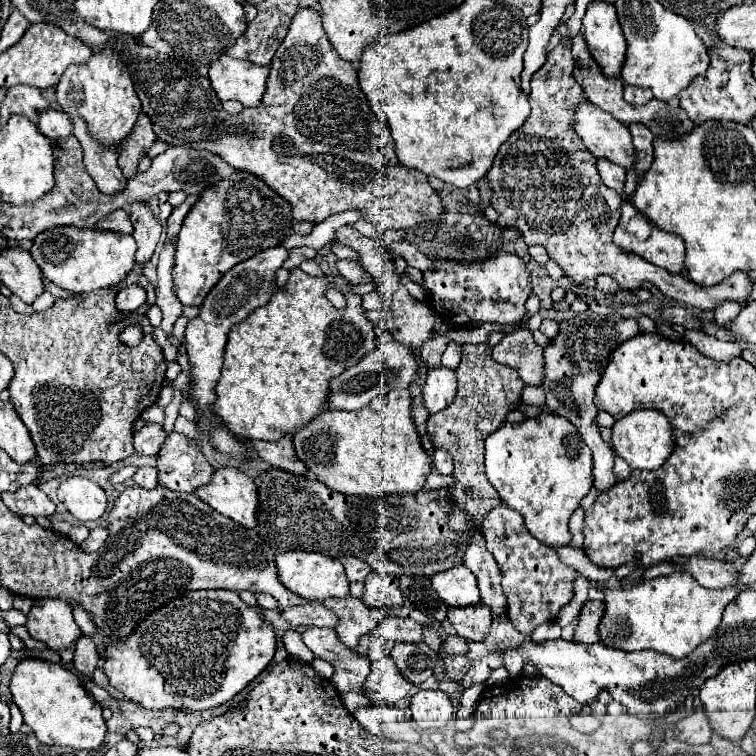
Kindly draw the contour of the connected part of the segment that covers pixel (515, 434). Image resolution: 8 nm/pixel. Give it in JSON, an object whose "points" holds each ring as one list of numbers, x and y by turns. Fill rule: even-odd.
{"points":[[543,412,537,418,527,418,523,424,505,422,497,432,485,440,485,474,497,490,499,498,525,520,527,530,545,546,561,548,573,546,571,532,567,528,569,516,581,506,581,500,593,488,593,458,589,446,579,436,577,428,557,414]]}

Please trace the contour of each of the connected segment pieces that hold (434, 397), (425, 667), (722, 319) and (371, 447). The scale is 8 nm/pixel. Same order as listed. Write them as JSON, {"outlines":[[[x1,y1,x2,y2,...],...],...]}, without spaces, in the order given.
{"outlines":[[[449,368,427,370,427,382,423,388,423,404,429,414,445,410,457,394,457,376]],[[425,642,423,644,395,644,389,656,393,658,401,676,413,686,433,676,433,668,437,662,437,654]],[[723,304,717,312,715,312,715,324,719,326,719,328,725,328,727,324,731,324,731,320,739,314,739,306,735,306,735,304]],[[395,390,361,410,323,412,293,436,295,454,319,482,341,494,417,494,431,472,431,458,421,444,411,410,411,392]]]}

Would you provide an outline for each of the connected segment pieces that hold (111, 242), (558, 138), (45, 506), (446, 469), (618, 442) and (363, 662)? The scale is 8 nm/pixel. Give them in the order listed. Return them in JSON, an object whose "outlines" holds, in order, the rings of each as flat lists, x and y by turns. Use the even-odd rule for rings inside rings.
{"outlines":[[[53,228,33,240,33,260,41,266,43,276,71,294,89,294,93,290,111,288,125,280,135,264,133,236,79,228]],[[561,42,549,52,547,62,531,76,531,114,525,124,511,134,511,140,499,148,487,174,493,190,491,206,499,212,497,224,515,226,527,246,543,246,549,258,561,266,563,274,573,284,583,284,585,280,609,274,623,290,635,290,649,280,661,294,705,312,715,312,727,300,745,306,753,286,745,272,735,272,721,284,701,288,691,280,685,280,679,274,673,276,613,244,611,232,619,224,623,196,611,192,601,182,595,156,583,148,583,140,579,140,573,128,575,108,585,100,583,88,573,78,573,68,571,48]],[[35,486,35,488,21,488,21,492,5,492,1,496,3,504,17,516,53,516,55,504]],[[435,450,431,458,435,458,435,468,437,468,441,474,451,474,451,472,453,472,453,460,451,460,451,456,449,456,447,452]],[[635,410,613,426,613,448,631,468,657,470,673,452,673,428,659,410]],[[305,628,301,632,305,646,321,660,333,664,335,672,331,682,335,688,343,692,361,692,363,682,369,674,371,660,359,656,355,650,347,648,333,628]]]}

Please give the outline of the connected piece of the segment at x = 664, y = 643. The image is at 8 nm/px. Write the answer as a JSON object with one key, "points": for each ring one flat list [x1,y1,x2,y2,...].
{"points":[[567,548,567,552,557,552,565,564,575,566,589,582,601,584,601,592,605,594,605,612,599,622,599,642,625,652,653,648,657,652,669,654,673,658,683,658,691,654,703,640,709,640,711,632,719,626,719,616,723,616,723,608,731,602,743,588,723,588,723,590,707,590,699,588,691,576,679,576,679,572,659,576,653,580,645,580,629,590,623,588,607,588,605,582,613,576,613,570,599,568,589,560,583,550]]}

